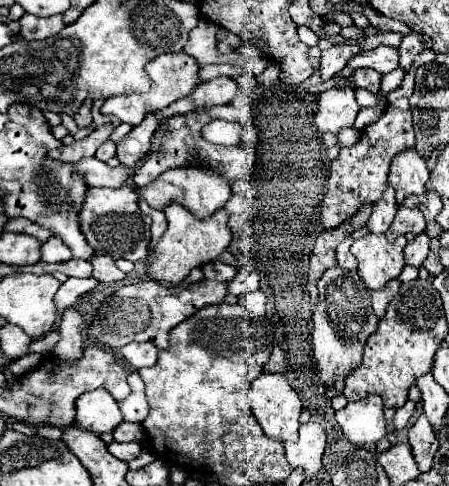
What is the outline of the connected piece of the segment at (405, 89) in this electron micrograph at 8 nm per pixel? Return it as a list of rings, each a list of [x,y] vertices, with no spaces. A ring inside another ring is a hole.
[[[416,70],[407,72],[402,80],[402,83],[393,90],[393,92],[390,92],[387,95],[388,103],[393,103],[401,98],[409,98],[414,90],[414,80],[416,75]]]

